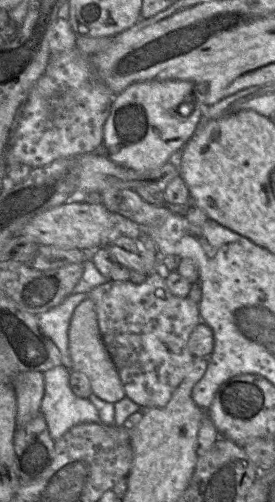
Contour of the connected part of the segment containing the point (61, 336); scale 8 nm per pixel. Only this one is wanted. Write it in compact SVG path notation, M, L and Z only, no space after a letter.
M71 294L61 304L37 316L42 332L57 346L61 365L72 369L68 347L68 331L75 308L87 298L87 294Z

